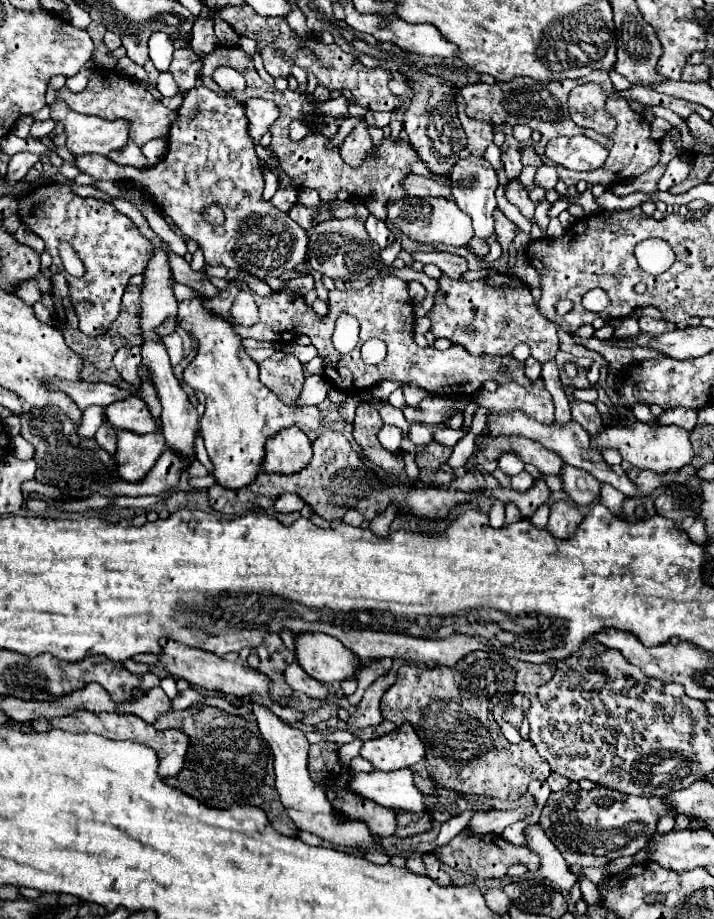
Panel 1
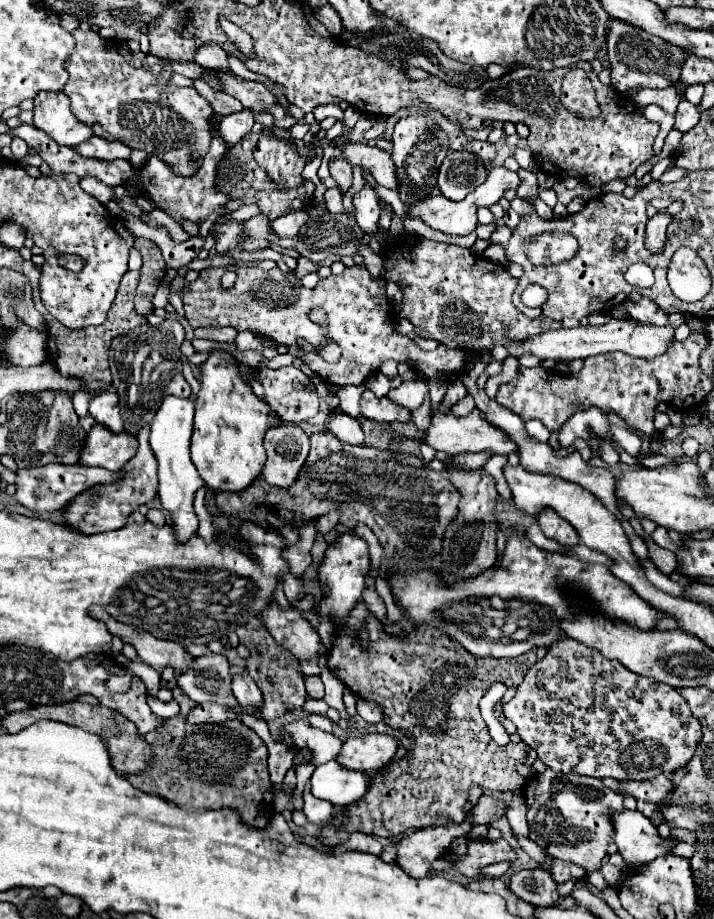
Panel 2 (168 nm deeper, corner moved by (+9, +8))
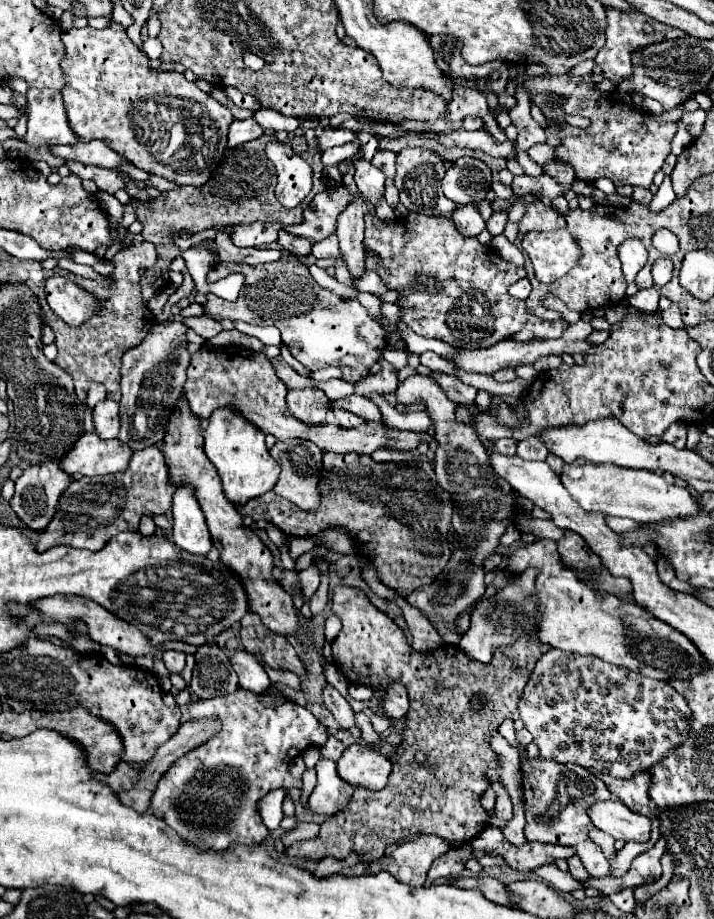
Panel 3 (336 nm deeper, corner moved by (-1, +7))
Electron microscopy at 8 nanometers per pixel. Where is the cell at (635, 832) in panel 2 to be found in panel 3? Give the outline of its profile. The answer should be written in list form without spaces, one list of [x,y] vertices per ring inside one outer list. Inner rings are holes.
[[[616,799],[596,801],[588,807],[588,817],[594,827],[622,841],[648,841],[650,821],[638,813],[632,813]]]

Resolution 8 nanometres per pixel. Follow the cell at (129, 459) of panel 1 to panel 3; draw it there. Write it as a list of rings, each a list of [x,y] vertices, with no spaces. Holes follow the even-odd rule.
[[[84,433],[74,447],[58,461],[68,475],[110,475],[126,469],[130,461],[130,447],[118,439],[102,441],[96,433]]]

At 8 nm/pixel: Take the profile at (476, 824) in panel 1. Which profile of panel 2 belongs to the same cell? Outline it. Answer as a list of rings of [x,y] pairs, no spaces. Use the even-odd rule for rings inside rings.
[[[474,810],[466,812],[462,822],[448,822],[444,826],[430,826],[402,836],[396,862],[412,878],[426,878],[434,860],[448,854],[450,844],[458,836],[470,834],[474,828]]]

